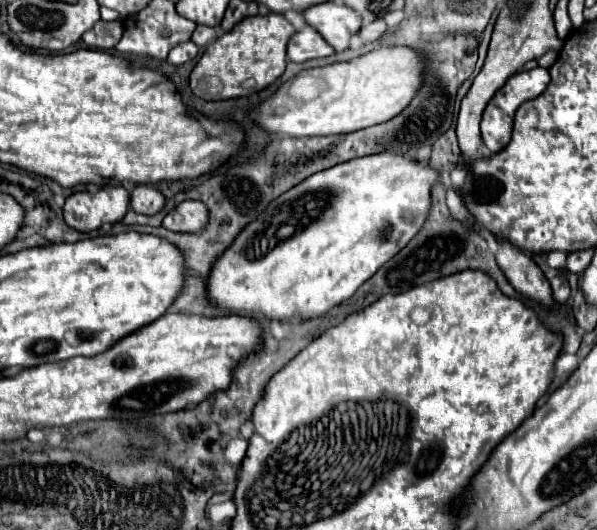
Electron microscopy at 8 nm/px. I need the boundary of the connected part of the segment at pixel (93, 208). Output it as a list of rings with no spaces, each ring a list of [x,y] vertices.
[[[105,185],[99,191],[79,191],[65,199],[65,223],[77,231],[95,231],[105,223],[125,217],[129,193],[121,185]]]

